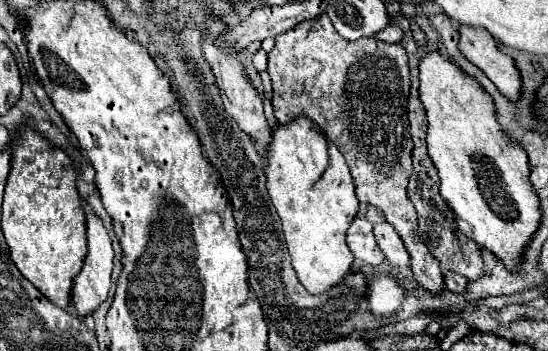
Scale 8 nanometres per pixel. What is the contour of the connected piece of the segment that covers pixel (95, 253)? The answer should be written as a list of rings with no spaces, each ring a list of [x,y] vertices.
[[[86,210],[86,228],[88,228],[88,256],[84,260],[82,272],[76,276],[76,280],[72,284],[72,292],[70,292],[70,302],[76,308],[76,314],[80,320],[84,320],[88,314],[92,314],[108,298],[110,284],[112,284],[112,280],[110,280],[112,258],[114,258],[110,236],[104,230],[100,218],[96,214],[92,214],[92,210]]]

